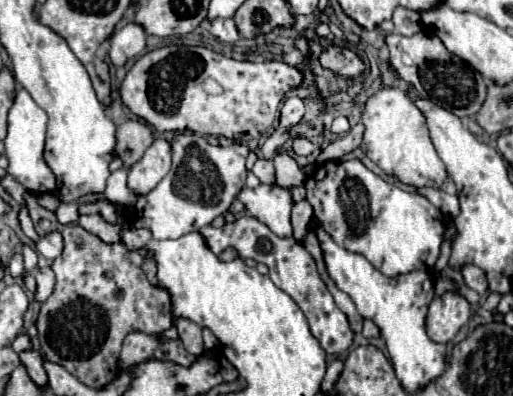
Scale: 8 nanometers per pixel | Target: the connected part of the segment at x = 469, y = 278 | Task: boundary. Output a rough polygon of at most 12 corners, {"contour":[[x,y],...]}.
{"contour":[[474,264],[462,268],[466,286],[484,294],[486,274]]}

